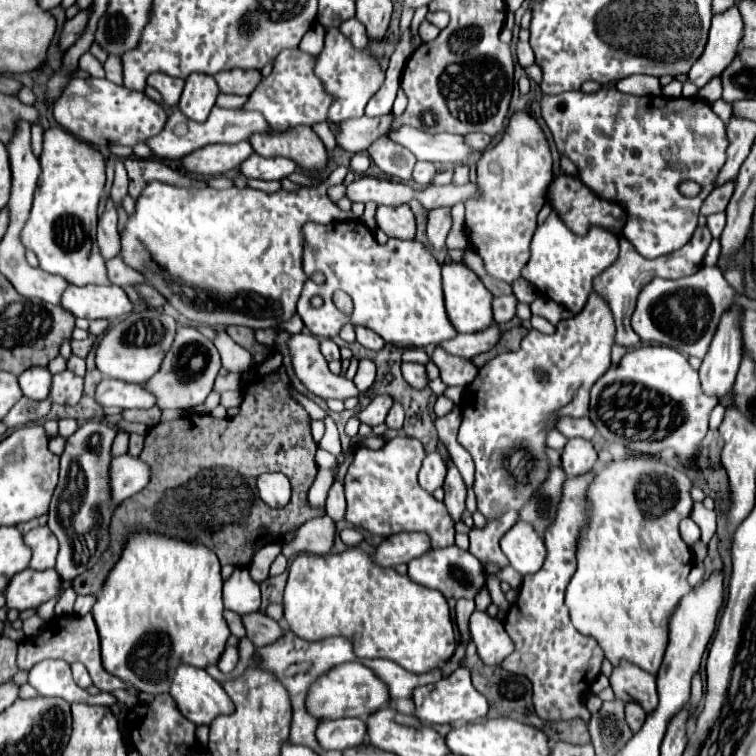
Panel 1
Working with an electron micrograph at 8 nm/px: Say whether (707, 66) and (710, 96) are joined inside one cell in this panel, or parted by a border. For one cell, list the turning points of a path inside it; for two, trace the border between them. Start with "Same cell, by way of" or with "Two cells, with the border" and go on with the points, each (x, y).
Two cells, with the border (700, 89), (702, 89), (702, 86), (705, 86), (714, 76), (719, 76)

